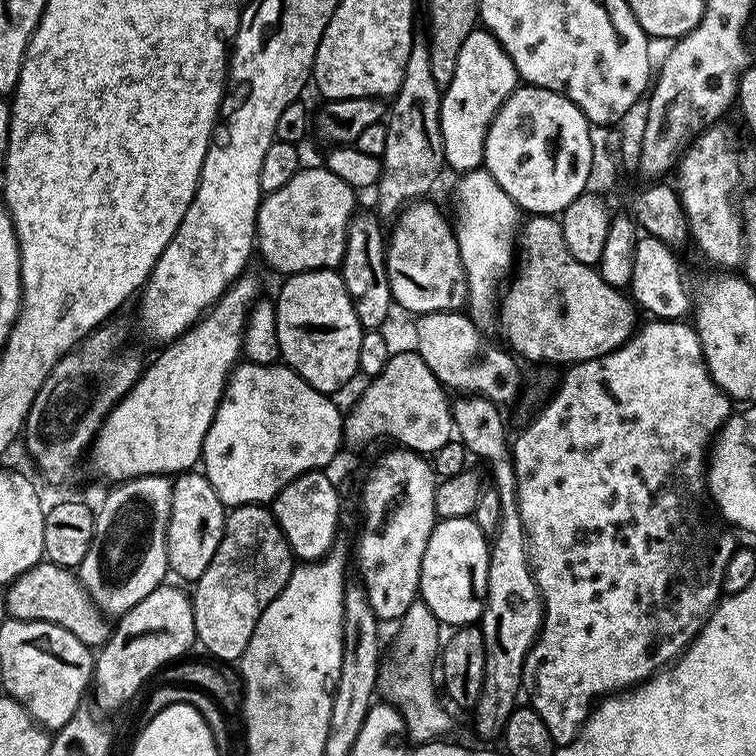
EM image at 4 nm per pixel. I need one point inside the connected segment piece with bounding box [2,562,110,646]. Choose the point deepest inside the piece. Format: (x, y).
(46, 593)

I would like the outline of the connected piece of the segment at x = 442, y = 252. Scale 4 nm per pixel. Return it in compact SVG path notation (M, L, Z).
M420 198L409 203L395 217L396 225L386 240L386 263L388 265L388 281L392 291L392 299L408 312L423 314L426 312L450 312L463 309L466 304L468 283L464 274L464 267L460 258L460 247L456 241L453 225L440 213L436 204L431 204L431 199Z

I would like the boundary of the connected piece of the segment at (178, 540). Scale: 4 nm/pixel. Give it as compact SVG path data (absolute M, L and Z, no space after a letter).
M189 470L179 473L172 480L172 497L166 506L166 554L171 575L181 576L188 582L195 582L206 574L218 542L222 542L226 506L218 498L214 486L199 471Z

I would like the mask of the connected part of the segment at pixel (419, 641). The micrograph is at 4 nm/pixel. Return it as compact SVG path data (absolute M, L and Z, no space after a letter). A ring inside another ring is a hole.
M416 599L398 622L399 630L390 648L390 660L385 659L380 668L378 684L392 705L404 719L407 739L413 744L425 744L445 735L452 726L451 716L436 706L436 665L442 642L439 620L421 599Z

